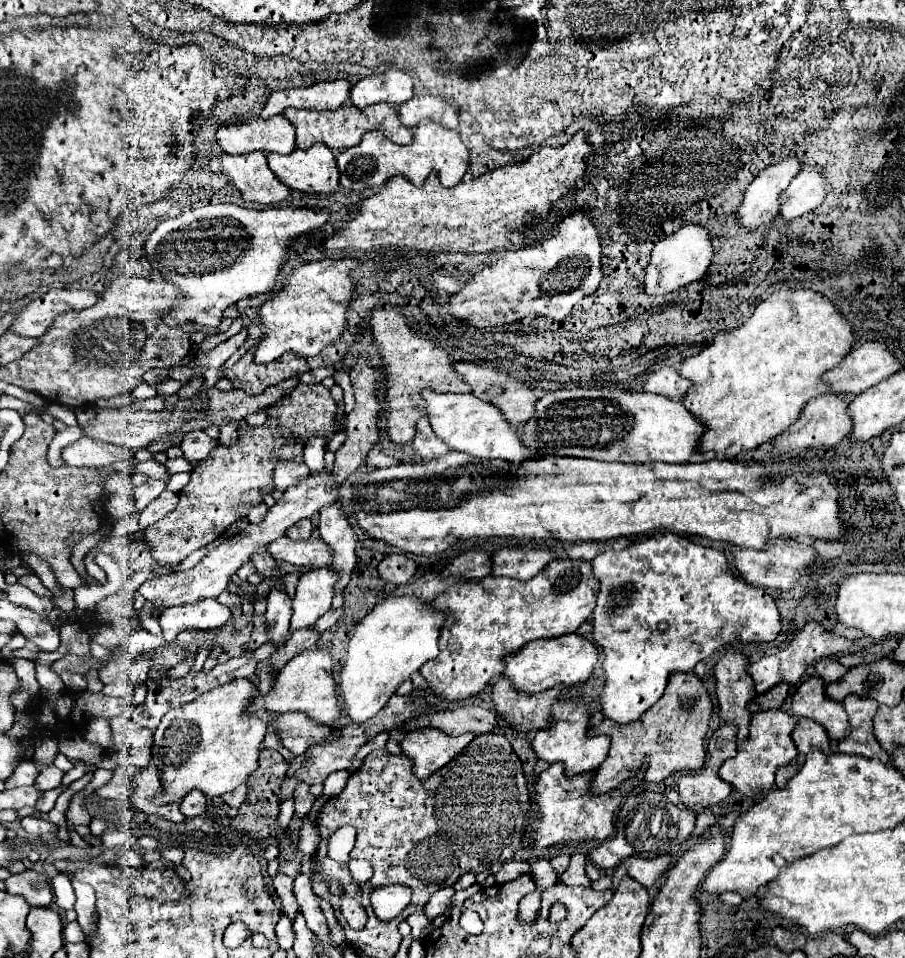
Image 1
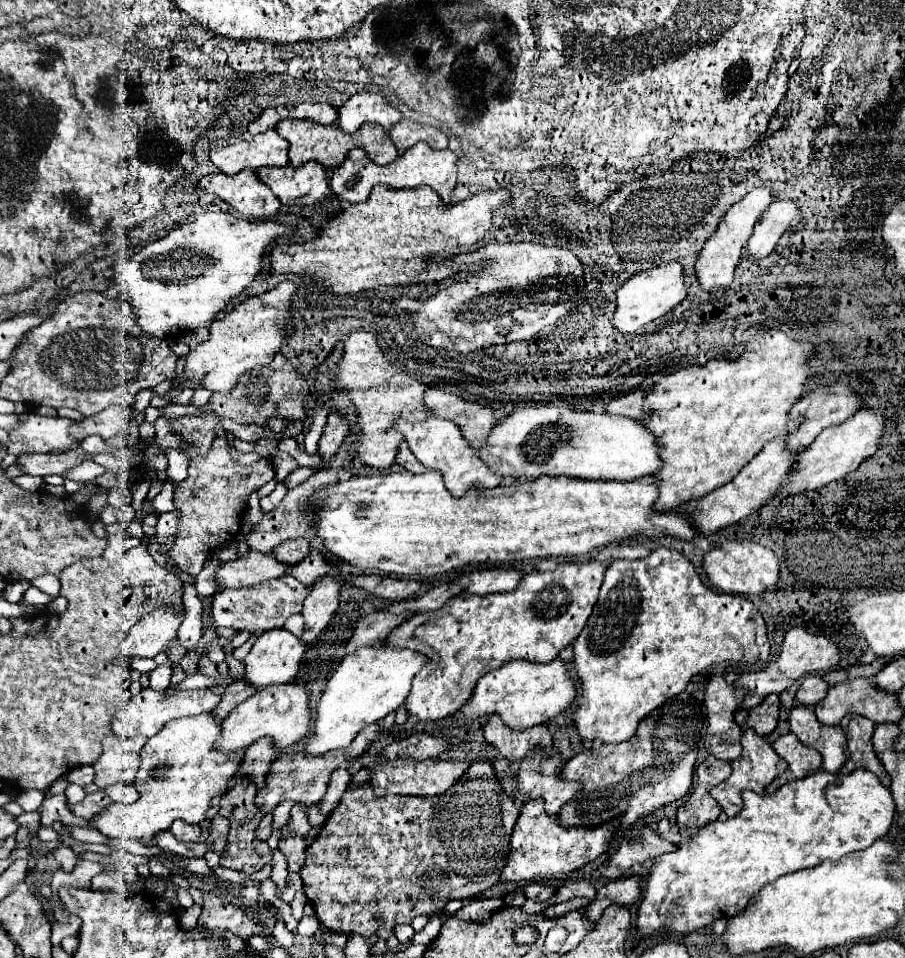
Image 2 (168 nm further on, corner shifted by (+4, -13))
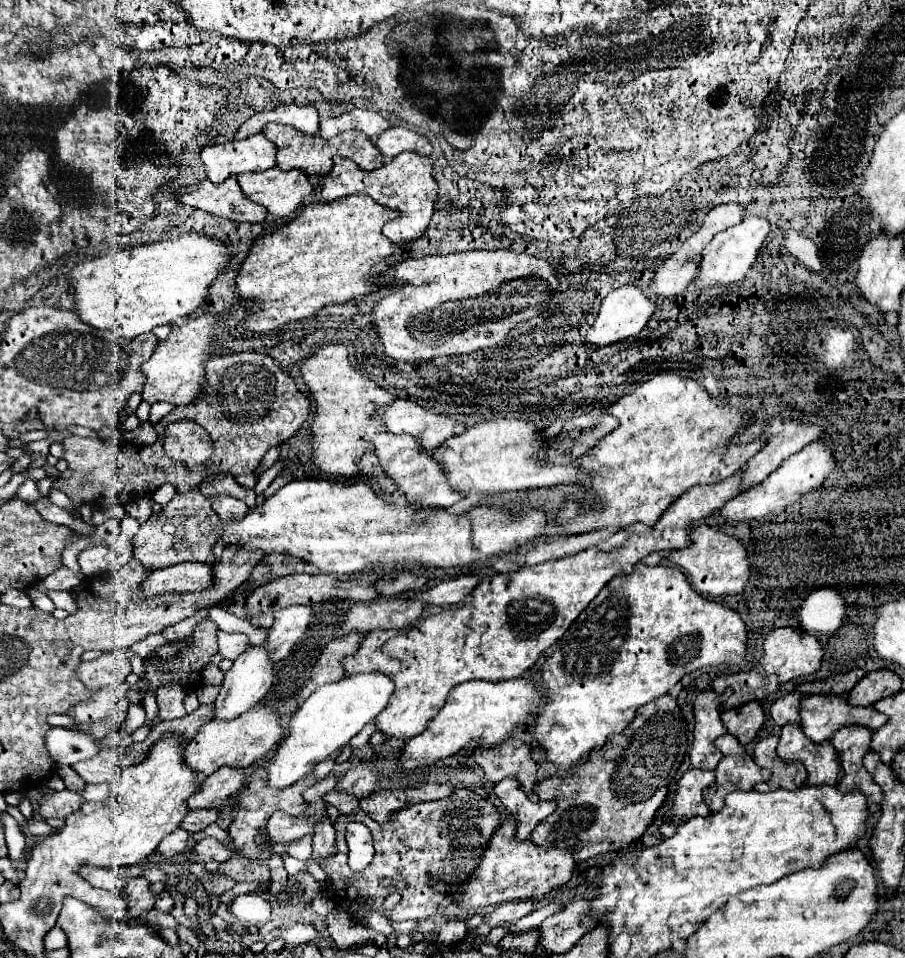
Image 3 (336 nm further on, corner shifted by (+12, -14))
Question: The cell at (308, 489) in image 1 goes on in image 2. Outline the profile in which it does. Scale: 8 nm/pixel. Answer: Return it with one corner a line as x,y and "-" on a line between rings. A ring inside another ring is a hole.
168,605
156,607
148,617
140,619
130,631
130,635
118,645
118,657
130,661
132,657
152,659
162,647
172,641
182,623
182,613
168,609

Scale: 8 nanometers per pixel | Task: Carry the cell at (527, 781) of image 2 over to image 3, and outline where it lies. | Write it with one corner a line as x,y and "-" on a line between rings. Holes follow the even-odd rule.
504,778
504,782
498,782
494,786
494,794
502,800
506,810
518,820
518,830
516,830
518,840
530,838
530,832
556,810
556,802
530,800
524,794
524,790
520,790
516,778

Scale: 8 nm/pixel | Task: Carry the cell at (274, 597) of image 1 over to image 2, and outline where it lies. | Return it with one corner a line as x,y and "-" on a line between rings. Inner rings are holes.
272,629
266,631
262,637
256,639
256,643
252,645
250,653
244,659
246,665
246,673
244,673
244,681
248,685
252,685
254,689
264,689
268,685
282,685
288,683
296,677
298,667
300,667
300,659
306,651
306,645
300,643
292,633
288,633
286,629

